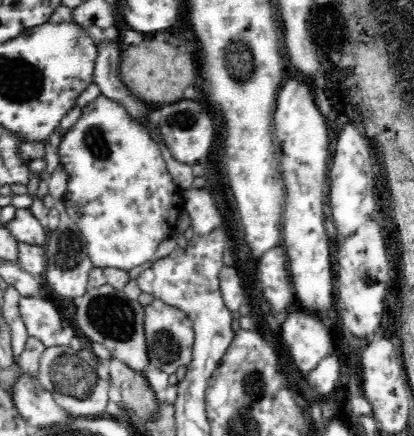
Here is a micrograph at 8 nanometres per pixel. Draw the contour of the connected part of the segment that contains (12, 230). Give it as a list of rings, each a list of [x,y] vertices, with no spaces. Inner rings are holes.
[[[18,208],[16,216],[7,223],[6,228],[16,242],[26,242],[40,247],[43,247],[47,242],[46,228],[28,208]]]

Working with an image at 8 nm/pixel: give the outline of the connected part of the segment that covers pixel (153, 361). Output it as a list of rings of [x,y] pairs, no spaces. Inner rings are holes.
[[[155,298],[144,310],[143,329],[147,342],[148,367],[160,370],[168,376],[174,374],[179,365],[184,366],[191,359],[191,346],[194,343],[193,324],[185,312],[159,298]]]

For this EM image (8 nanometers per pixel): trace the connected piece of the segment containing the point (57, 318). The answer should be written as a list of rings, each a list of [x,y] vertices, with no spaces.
[[[20,295],[18,308],[30,336],[37,336],[46,347],[70,346],[74,329],[49,295],[44,298]]]

